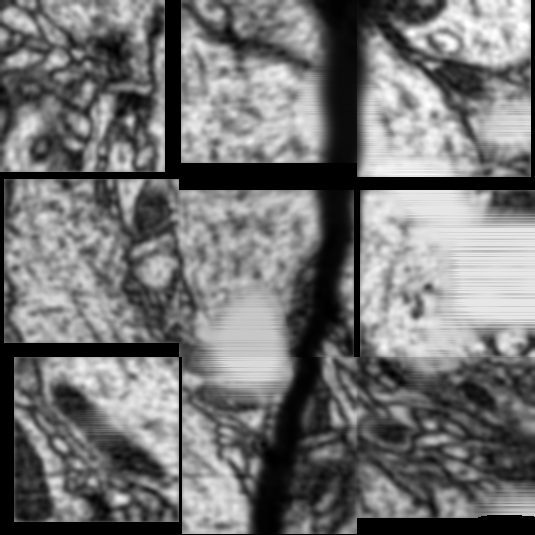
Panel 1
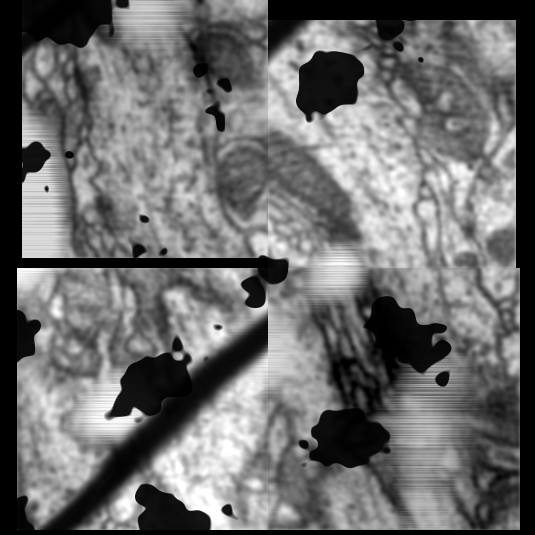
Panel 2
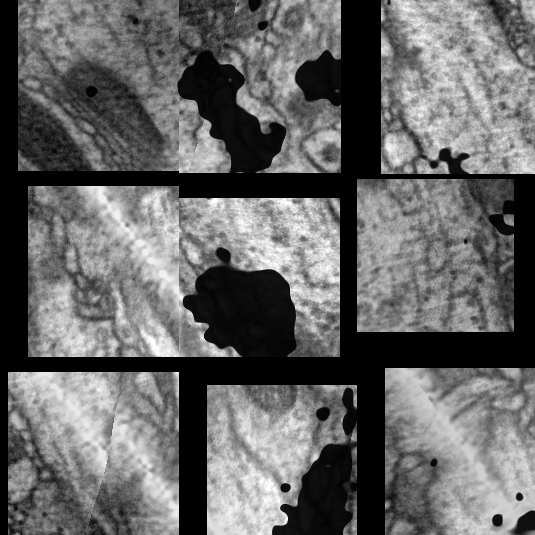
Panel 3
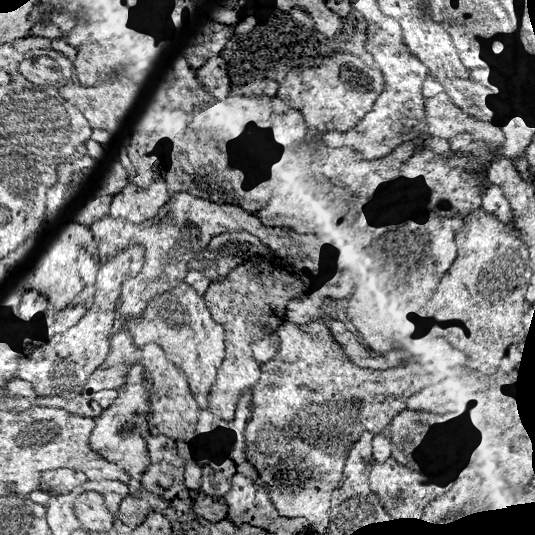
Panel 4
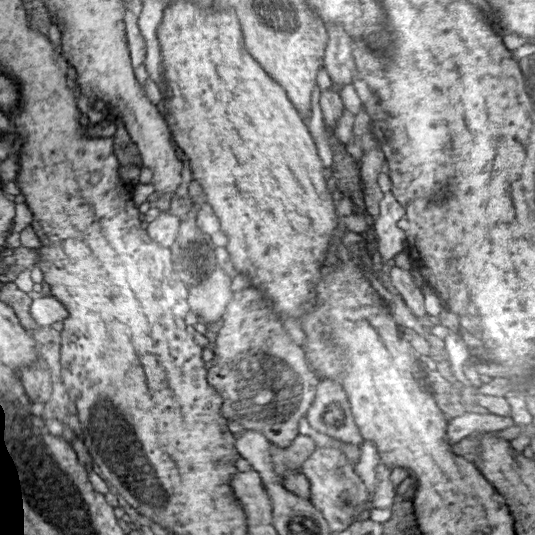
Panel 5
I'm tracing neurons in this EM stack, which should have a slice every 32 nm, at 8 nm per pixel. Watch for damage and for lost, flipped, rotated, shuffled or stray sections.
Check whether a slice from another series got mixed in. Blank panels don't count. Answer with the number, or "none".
4

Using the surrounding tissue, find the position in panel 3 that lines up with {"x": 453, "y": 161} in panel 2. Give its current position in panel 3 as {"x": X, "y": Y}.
{"x": 242, "y": 40}

